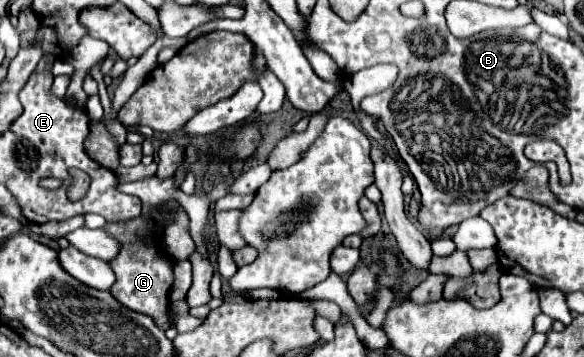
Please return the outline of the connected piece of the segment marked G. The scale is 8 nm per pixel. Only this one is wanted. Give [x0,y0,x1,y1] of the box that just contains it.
[105,209,175,331]

